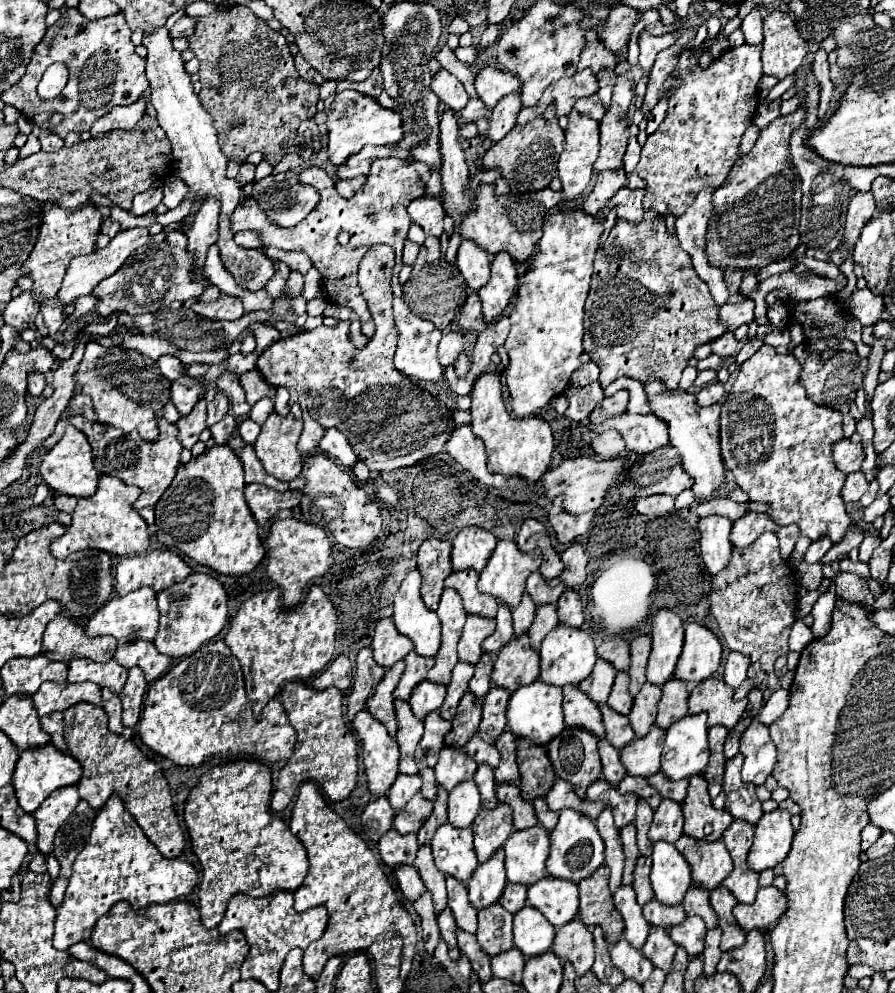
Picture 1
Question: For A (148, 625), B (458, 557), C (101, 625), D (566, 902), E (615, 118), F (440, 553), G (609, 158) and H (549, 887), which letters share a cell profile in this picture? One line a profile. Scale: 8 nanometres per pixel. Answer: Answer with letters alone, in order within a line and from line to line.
A C
B
D H
E G
F

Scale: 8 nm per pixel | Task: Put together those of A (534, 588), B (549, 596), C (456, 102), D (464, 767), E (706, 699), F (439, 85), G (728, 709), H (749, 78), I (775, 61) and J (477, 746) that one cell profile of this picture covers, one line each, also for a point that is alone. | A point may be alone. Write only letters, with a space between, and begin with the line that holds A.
A B
C F
D
E G
H
I
J

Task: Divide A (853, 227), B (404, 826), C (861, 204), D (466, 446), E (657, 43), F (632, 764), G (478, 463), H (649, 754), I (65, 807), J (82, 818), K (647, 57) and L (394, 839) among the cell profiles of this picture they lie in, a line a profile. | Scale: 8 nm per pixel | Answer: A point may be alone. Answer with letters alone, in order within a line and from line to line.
A C
B
D G
E K
F H
I
J
L

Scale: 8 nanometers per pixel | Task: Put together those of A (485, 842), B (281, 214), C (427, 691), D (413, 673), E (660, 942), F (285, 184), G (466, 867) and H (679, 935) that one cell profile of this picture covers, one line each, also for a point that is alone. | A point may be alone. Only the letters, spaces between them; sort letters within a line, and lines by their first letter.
A
B F
C
D
E
G
H

